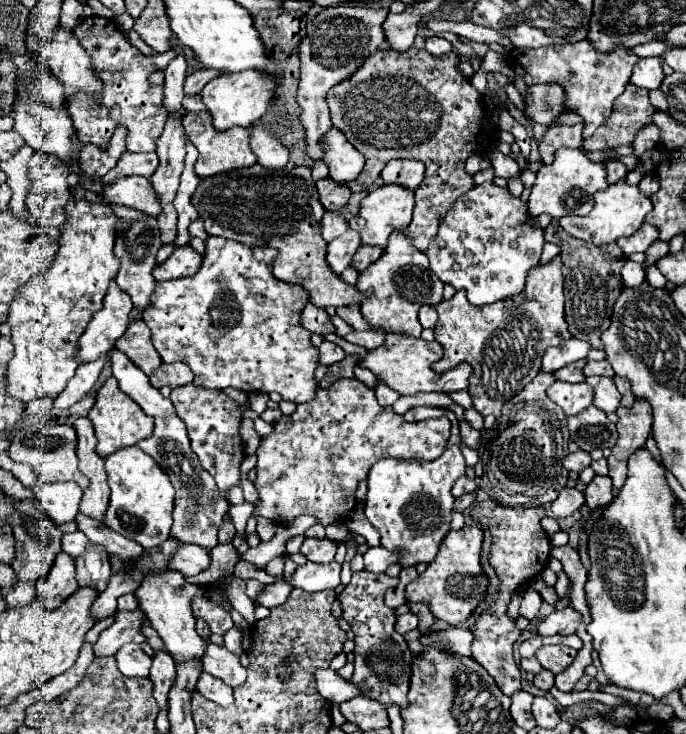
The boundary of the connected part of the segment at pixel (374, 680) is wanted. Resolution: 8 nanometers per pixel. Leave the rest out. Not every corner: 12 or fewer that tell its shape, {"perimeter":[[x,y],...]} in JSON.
{"perimeter":[[358,571],[338,595],[354,675],[406,705],[412,651],[394,629],[388,575]]}

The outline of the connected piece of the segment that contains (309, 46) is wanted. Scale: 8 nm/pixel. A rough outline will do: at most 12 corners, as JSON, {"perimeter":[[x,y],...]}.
{"perimeter":[[324,7],[298,43],[300,121],[322,159],[326,95],[386,41],[388,9]]}

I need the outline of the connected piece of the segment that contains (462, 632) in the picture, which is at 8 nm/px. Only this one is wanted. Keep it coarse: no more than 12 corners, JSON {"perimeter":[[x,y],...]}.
{"perimeter":[[450,627],[434,635],[420,635],[422,645],[450,645],[458,655],[468,655],[474,633]]}

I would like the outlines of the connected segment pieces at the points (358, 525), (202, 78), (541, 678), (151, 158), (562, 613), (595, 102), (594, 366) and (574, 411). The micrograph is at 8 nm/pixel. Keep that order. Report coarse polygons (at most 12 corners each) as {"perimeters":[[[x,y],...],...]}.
{"perimeters":[[[360,505],[344,523],[362,535],[368,547],[380,545],[380,533],[370,525]],[[198,69],[186,77],[184,93],[198,95],[218,77],[212,69]],[[542,669],[534,677],[534,685],[542,691],[554,687],[554,675]],[[124,151],[104,183],[124,175],[150,177],[158,155]],[[572,607],[540,621],[540,635],[572,635],[582,615]],[[588,39],[514,49],[526,85],[564,89],[590,139],[642,59]],[[606,359],[588,361],[584,377],[590,375],[614,377]],[[556,381],[548,397],[566,415],[592,405],[594,391],[584,383]]]}

